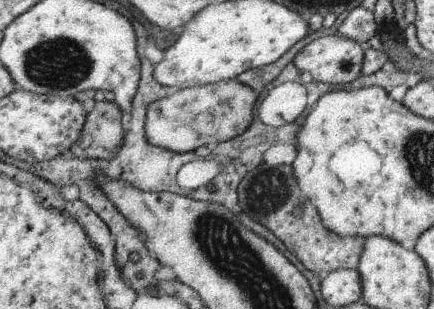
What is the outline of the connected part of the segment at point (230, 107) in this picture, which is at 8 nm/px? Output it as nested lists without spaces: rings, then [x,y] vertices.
[[[234,79],[177,89],[146,106],[146,140],[177,153],[202,152],[210,142],[224,142],[242,134],[254,121],[253,108],[258,98],[258,93]]]

